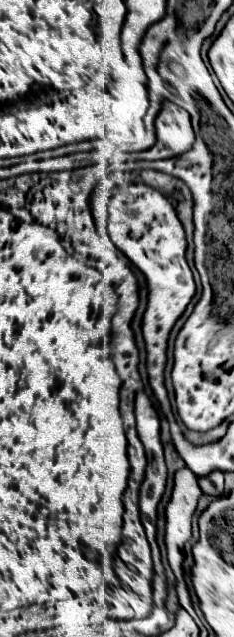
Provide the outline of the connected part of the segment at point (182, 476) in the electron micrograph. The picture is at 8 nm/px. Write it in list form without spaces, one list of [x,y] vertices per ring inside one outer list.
[[[181,468],[177,470],[175,474],[175,488],[173,488],[173,496],[167,504],[167,536],[165,536],[165,544],[167,544],[167,558],[169,558],[169,566],[177,578],[177,598],[179,598],[179,604],[197,620],[197,614],[191,606],[191,596],[187,592],[187,586],[185,586],[185,580],[183,580],[183,570],[181,570],[181,564],[183,564],[183,546],[185,542],[191,538],[191,518],[193,518],[193,512],[197,508],[197,502],[199,498],[203,496],[203,490],[199,486],[199,476],[195,476],[189,468]]]

